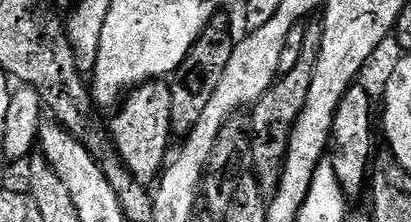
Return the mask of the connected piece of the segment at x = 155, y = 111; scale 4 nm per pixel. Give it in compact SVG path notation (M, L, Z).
M154 80L137 87L120 103L116 111L117 119L113 122L111 140L117 153L121 155L121 161L129 167L138 182L146 184L152 183L162 173L170 153L171 89L165 84L164 81Z

